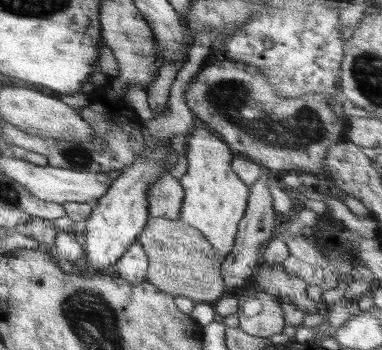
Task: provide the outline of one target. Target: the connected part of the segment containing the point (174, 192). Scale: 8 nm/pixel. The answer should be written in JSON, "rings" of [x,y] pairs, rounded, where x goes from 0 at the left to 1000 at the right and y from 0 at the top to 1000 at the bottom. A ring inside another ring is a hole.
{"rings":[[[435,491],[403,526],[393,526],[387,549],[387,614],[393,623],[432,623],[463,631],[482,571],[482,540],[463,509]]]}

